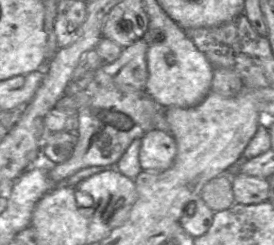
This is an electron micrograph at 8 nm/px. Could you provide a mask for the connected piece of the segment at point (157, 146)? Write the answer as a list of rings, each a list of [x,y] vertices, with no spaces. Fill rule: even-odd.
[[[152,129],[140,140],[139,162],[143,171],[160,172],[172,166],[177,144],[170,133]]]

